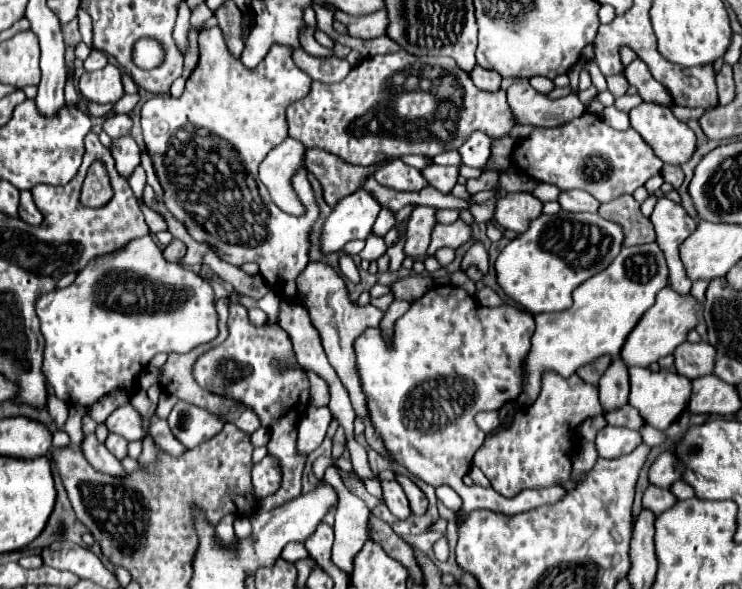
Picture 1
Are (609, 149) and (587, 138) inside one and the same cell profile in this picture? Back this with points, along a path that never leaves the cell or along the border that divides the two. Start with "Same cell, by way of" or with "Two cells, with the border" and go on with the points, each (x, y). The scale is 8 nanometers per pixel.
Same cell, by way of (598, 141)

